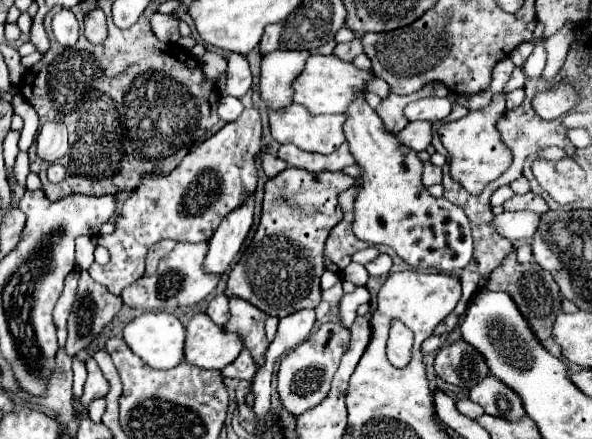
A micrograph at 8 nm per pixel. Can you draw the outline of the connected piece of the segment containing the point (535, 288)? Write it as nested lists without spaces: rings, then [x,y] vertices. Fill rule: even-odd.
[[[511,251],[503,263],[491,273],[489,281],[485,283],[487,289],[501,289],[501,291],[509,291],[509,295],[513,297],[513,301],[517,303],[517,307],[521,309],[521,313],[529,319],[529,325],[533,327],[533,331],[537,333],[537,337],[541,339],[541,343],[557,357],[561,357],[561,347],[557,345],[557,341],[553,339],[553,323],[555,317],[561,313],[561,293],[559,287],[555,283],[555,279],[549,275],[547,269],[543,269],[539,263],[531,261],[531,263],[519,263],[515,251]]]

